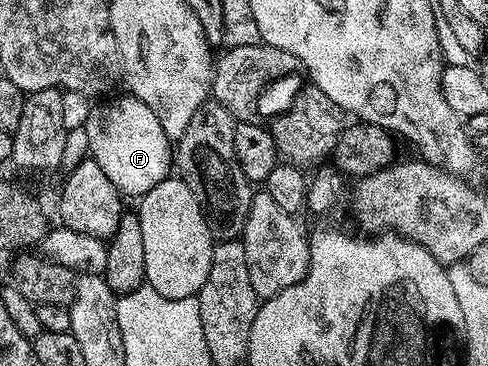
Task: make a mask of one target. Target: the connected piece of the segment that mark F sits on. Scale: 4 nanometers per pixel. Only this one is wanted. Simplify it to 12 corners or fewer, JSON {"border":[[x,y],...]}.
{"border":[[132,94],[92,105],[90,157],[124,197],[168,177],[173,144]]}

